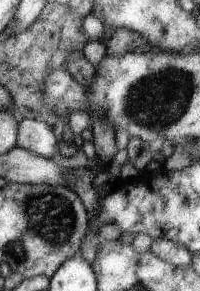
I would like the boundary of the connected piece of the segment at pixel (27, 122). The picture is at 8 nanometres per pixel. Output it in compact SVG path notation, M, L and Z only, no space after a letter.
M20 119L17 132L17 146L30 150L43 158L50 159L59 154L59 141L48 122L35 119Z

